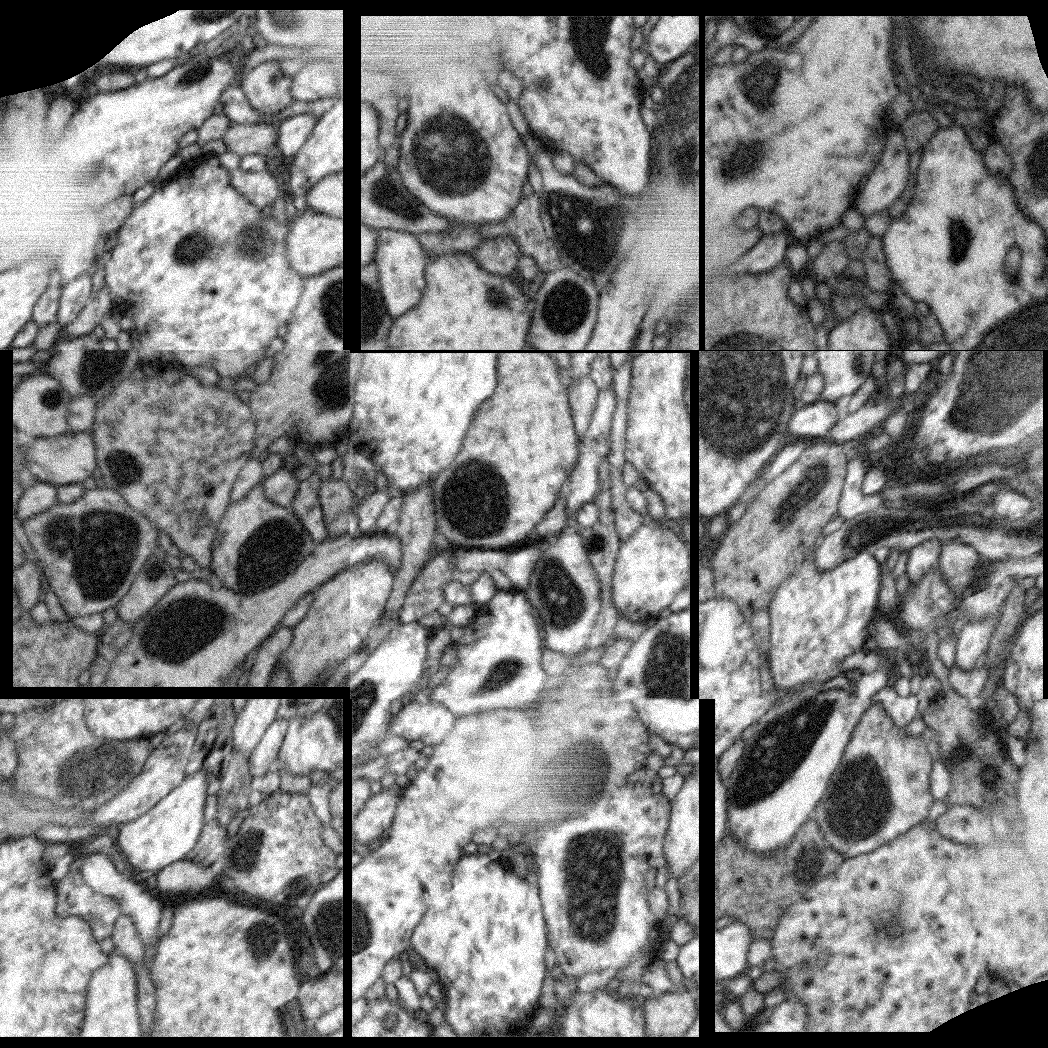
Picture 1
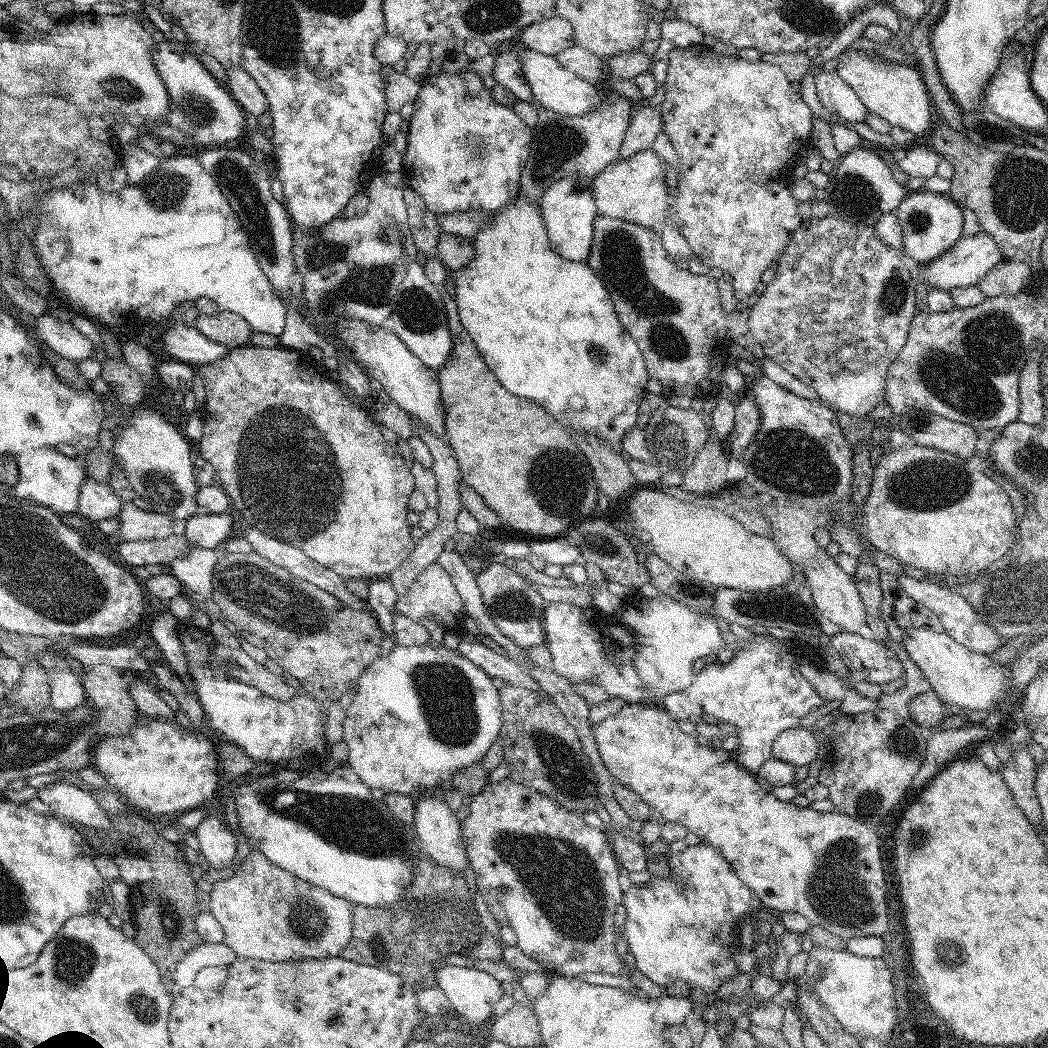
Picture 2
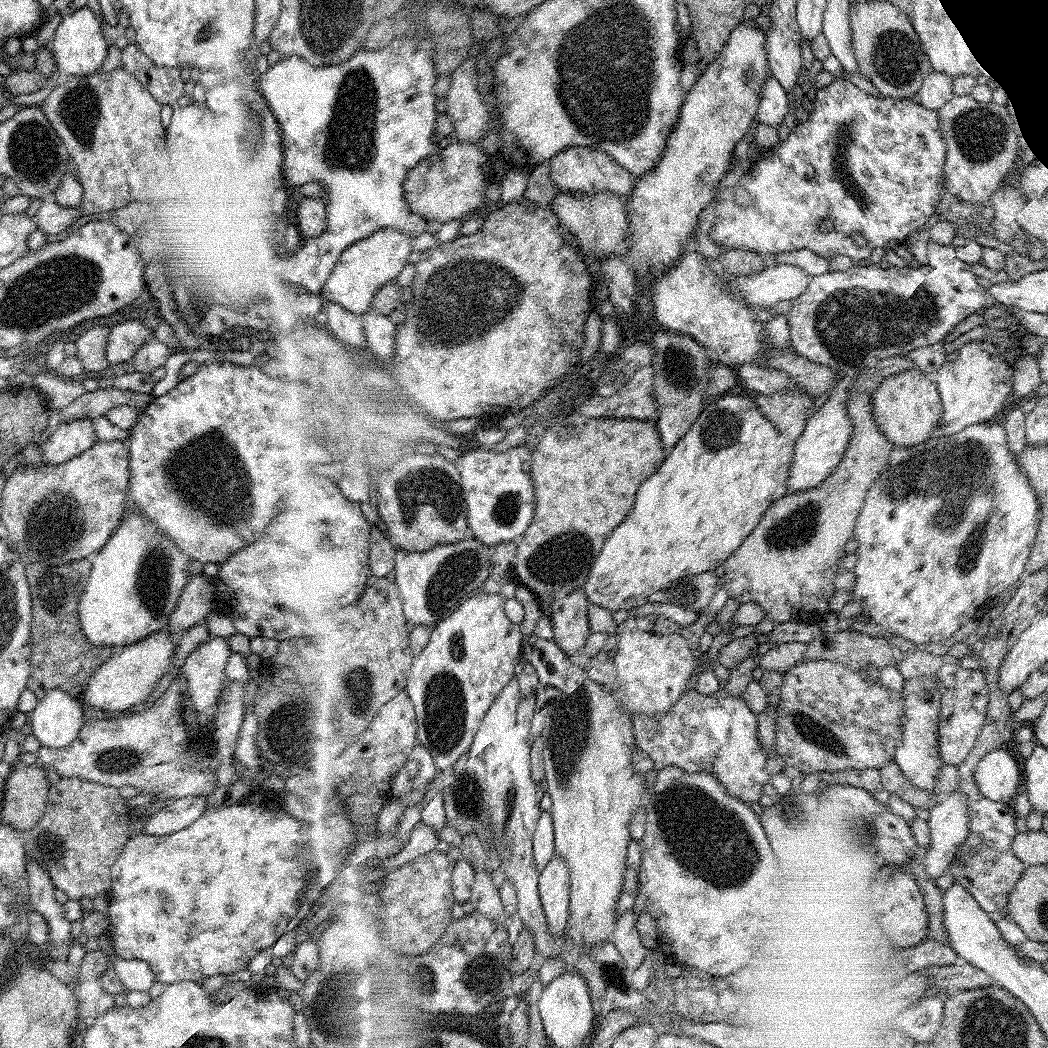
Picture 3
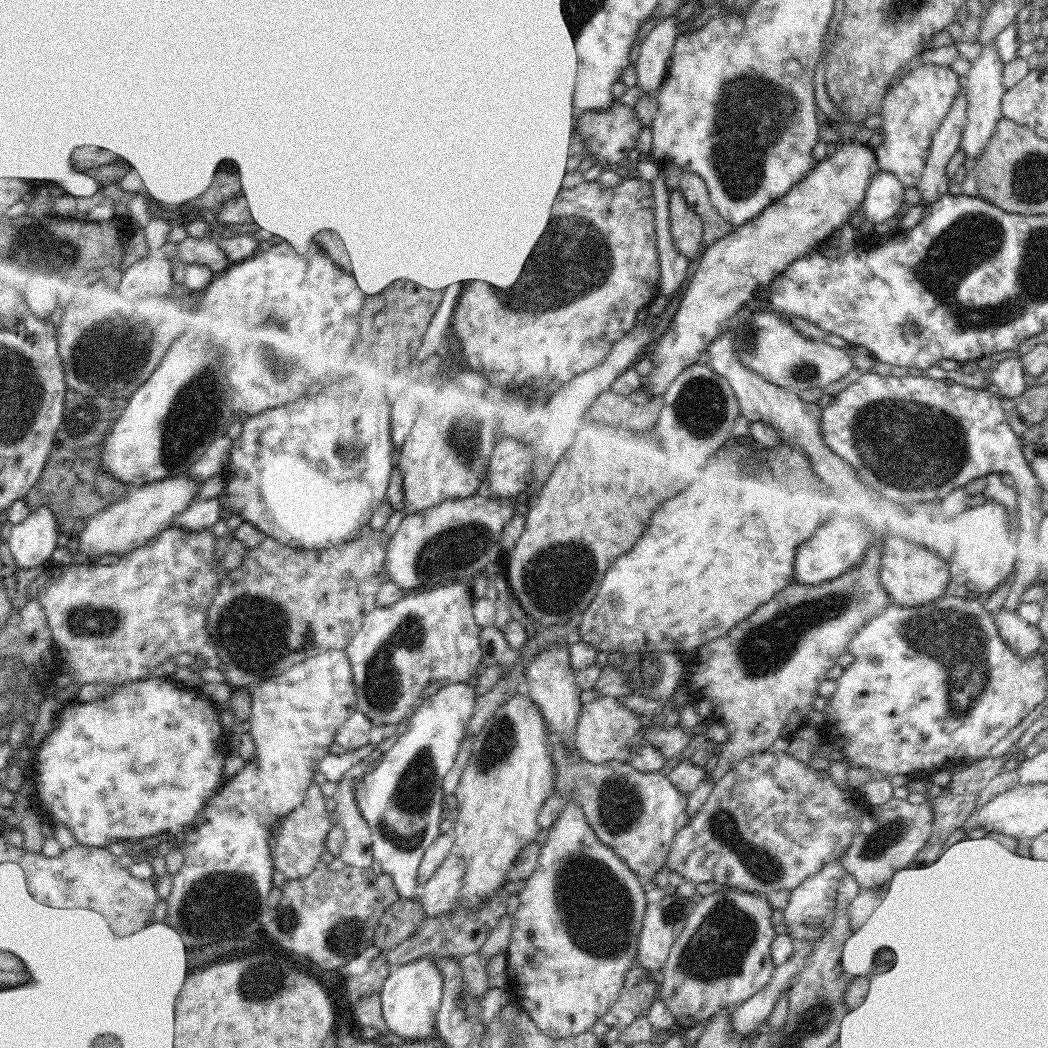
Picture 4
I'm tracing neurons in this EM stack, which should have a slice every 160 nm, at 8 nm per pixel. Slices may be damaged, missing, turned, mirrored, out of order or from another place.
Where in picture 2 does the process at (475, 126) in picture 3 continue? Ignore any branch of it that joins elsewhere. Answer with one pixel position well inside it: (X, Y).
(61, 337)

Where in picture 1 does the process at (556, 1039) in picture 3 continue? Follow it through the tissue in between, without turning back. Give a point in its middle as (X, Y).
(164, 835)

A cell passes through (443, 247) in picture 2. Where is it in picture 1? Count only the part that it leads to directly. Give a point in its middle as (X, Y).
(501, 256)

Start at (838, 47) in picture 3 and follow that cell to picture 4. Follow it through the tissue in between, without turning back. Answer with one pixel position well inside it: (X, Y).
(984, 83)

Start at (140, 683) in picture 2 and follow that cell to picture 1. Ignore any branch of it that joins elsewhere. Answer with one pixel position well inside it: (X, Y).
(920, 558)

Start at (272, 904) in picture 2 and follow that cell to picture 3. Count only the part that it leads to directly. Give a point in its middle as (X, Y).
(53, 516)

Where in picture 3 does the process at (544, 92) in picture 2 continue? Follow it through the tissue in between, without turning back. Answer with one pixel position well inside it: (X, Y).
(973, 383)

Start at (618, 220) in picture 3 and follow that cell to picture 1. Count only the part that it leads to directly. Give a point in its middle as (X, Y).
(731, 245)

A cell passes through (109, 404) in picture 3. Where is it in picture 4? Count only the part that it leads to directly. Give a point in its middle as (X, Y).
(202, 251)

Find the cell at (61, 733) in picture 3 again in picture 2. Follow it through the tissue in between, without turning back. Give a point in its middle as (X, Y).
(474, 993)

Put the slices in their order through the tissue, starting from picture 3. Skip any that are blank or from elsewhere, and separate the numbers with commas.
3, 4, 1, 2

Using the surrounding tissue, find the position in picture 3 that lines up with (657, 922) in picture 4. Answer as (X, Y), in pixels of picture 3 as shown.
(781, 826)

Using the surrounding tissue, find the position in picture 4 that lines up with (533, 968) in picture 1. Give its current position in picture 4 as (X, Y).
(92, 712)

